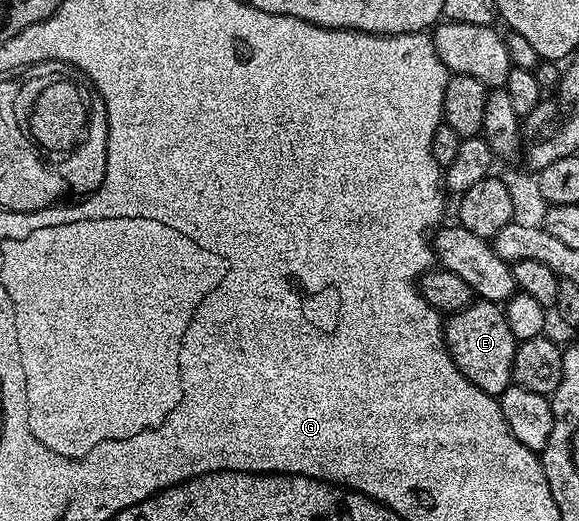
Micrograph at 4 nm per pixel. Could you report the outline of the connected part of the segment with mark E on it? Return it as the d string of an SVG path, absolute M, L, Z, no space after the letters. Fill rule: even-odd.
M475 299L469 307L455 312L445 321L446 346L456 362L460 374L468 378L484 394L498 398L512 384L512 358L516 341L512 330L508 330L508 318L501 303Z

